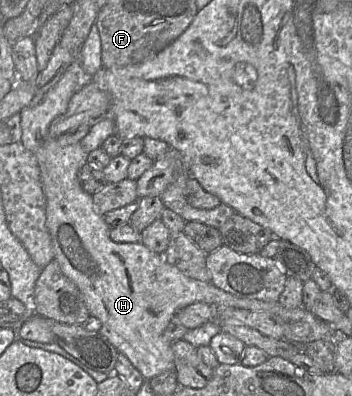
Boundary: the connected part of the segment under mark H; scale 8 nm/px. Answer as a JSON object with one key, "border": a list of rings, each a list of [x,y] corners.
{"border":[[[79,59],[75,60],[64,72],[60,80],[44,95],[40,103],[27,107],[20,112],[23,146],[37,158],[43,192],[46,198],[46,226],[51,237],[54,259],[58,262],[63,274],[73,282],[81,292],[90,316],[101,322],[100,334],[104,336],[119,352],[125,355],[132,365],[141,373],[144,380],[175,369],[174,354],[171,343],[165,339],[163,333],[172,318],[183,308],[204,302],[212,307],[224,306],[245,309],[256,312],[268,312],[281,318],[285,323],[298,321],[312,321],[318,318],[303,308],[285,308],[279,302],[267,302],[255,299],[236,297],[215,286],[185,276],[175,266],[169,264],[162,254],[158,254],[143,243],[117,243],[110,238],[111,227],[105,222],[93,203],[92,195],[86,193],[79,182],[79,170],[87,163],[88,153],[80,143],[60,143],[59,137],[49,137],[51,122],[64,114],[75,93],[80,91],[91,81],[82,67]]]}

